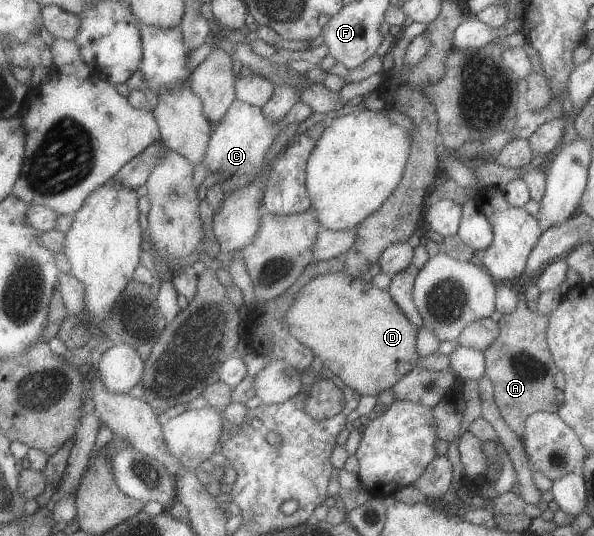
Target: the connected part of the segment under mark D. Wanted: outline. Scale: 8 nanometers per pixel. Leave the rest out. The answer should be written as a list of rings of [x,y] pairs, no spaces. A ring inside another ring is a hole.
[[[329,272],[307,280],[295,294],[291,306],[287,306],[284,319],[291,336],[311,350],[323,367],[331,370],[332,378],[345,383],[360,395],[377,396],[383,390],[391,388],[419,363],[415,348],[415,326],[395,306],[388,290],[377,289],[369,281],[359,277],[351,278],[343,272]]]

